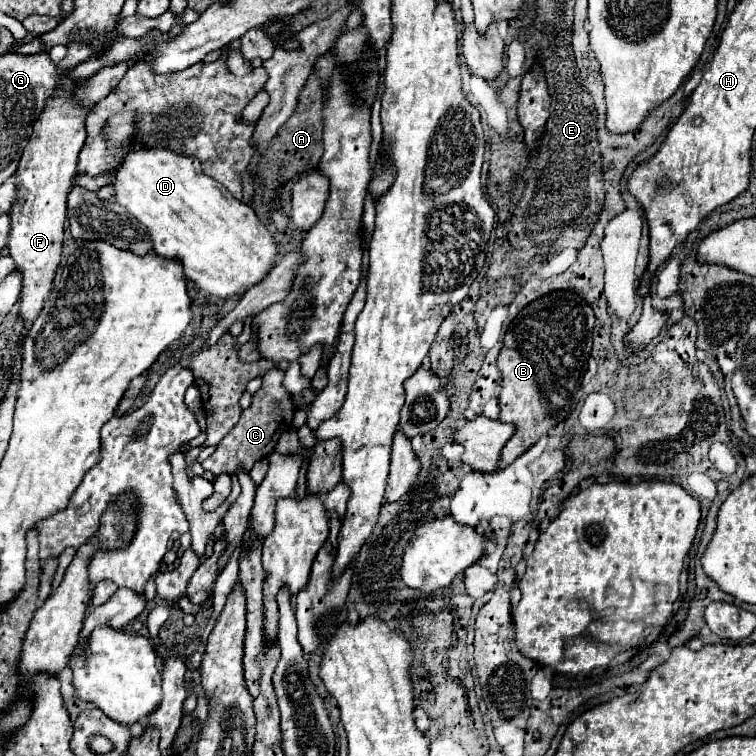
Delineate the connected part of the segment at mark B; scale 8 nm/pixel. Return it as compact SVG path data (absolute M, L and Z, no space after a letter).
M556 291L530 303L510 323L498 357L498 367L502 371L498 403L500 421L512 423L516 433L502 449L498 471L536 445L552 425L564 421L574 409L582 377L588 369L592 331L594 311L580 295L568 291Z

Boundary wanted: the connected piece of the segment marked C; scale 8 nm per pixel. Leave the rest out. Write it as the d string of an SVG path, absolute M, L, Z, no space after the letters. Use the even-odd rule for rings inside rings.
M272 369L266 377L262 377L264 383L262 387L254 393L252 397L252 405L242 411L240 421L234 425L234 429L220 441L220 445L216 447L216 451L202 463L202 467L206 471L212 471L214 475L220 473L236 473L236 469L240 465L244 465L244 469L252 469L252 465L258 459L268 457L268 453L274 451L280 433L292 427L292 417L294 417L294 403L290 401L290 393L282 387L282 379L284 379L284 371L280 369Z

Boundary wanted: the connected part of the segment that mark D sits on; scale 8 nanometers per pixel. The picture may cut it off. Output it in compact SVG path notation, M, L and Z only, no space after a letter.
M118 113L104 127L108 153L114 155L118 149L126 151L122 155L120 167L112 171L114 179L112 187L116 189L114 201L124 205L128 213L132 213L142 225L148 227L148 233L154 241L154 251L160 257L180 261L184 265L186 277L192 279L202 293L210 293L216 297L226 299L232 293L246 291L248 287L262 281L274 265L278 247L268 229L264 227L264 223L252 211L252 207L234 199L224 185L204 175L200 161L196 157L182 157L166 149L142 149L142 145L132 141L134 133L136 133L134 113Z

